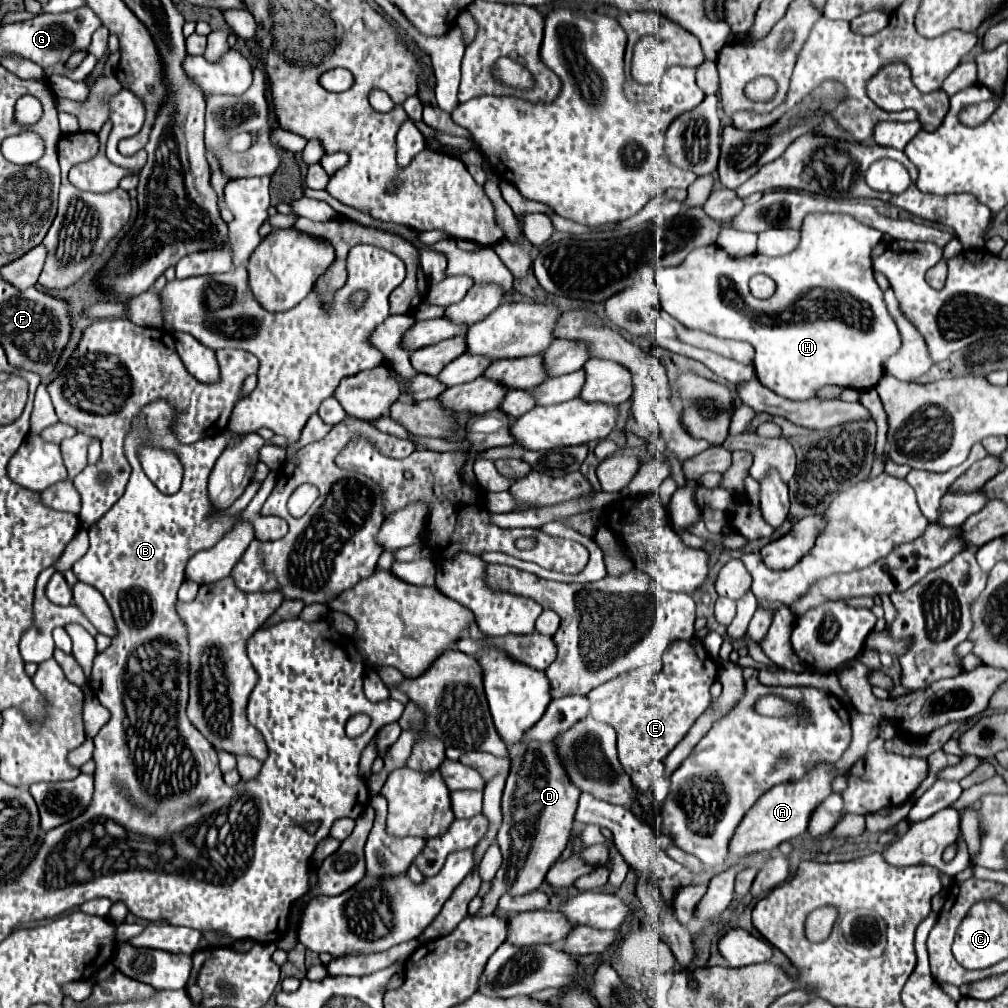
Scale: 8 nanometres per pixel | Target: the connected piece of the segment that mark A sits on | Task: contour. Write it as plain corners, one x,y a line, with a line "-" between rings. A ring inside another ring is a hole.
820,765
812,769
802,781
778,785
764,793
736,827
736,833
728,843
728,853
732,857
742,857
756,851
774,851
782,841
790,841
806,833
812,811
816,809
816,805
820,805
820,801
824,801
832,793
830,783
834,777
830,775
830,769
832,765

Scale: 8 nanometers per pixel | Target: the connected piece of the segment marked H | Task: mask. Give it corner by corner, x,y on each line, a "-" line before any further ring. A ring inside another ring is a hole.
820,213
820,215
808,215
804,219
804,225
802,225
802,239
800,239
800,245
788,253
788,255
782,255
782,257
764,257
764,255
750,255
746,259
730,259
718,245
708,245
708,247
700,247
700,249
694,249
680,265
676,267
664,267
664,265
654,265
654,271
656,271
656,285
658,285
658,291
660,291
660,301
662,301
662,309
666,313
670,313
674,319
678,319
684,327
688,329
700,329
700,331
706,331
710,335
716,335
716,337
724,337
724,339
738,339
738,341
746,341
754,347
756,351
756,357
754,357
754,369
756,369
756,375
760,379
762,385
766,385
770,391
774,391
776,395
780,397
786,397
786,399
810,399
814,397
816,389
824,387
824,385
840,385
840,387
850,387
850,389
870,389
870,387
876,387
876,383
882,379
884,375
884,367
882,367
882,361
896,353
896,349
900,347
900,333
896,329
896,323
892,321
890,313
886,311
886,305
884,305
884,297
882,297
882,291
878,287
878,283
874,281
874,275
872,275
872,249
876,243
882,241
882,233
872,229
872,227
866,227
866,225
860,225
856,219
852,217
846,217
846,215
830,215
830,213
-
756,273
764,273
768,277
772,277
776,281
776,293
770,297
770,299
756,299
752,297
750,289
748,289
748,281
752,275

